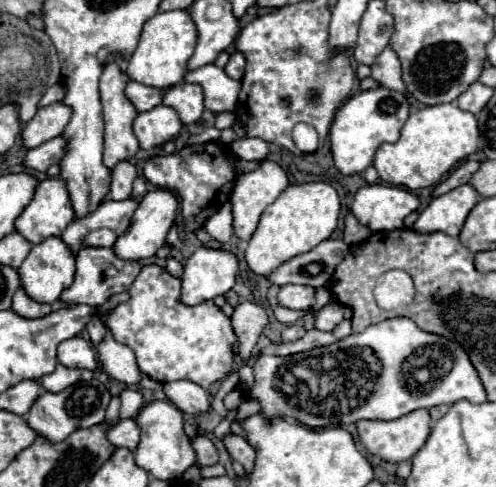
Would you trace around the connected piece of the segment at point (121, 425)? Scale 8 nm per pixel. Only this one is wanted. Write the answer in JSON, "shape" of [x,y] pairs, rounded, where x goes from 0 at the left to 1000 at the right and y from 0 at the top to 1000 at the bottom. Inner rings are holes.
{"shape":[[[242,860],[222,885],[218,901],[230,918],[254,918],[262,926],[274,926],[282,910],[282,877],[274,860]]]}

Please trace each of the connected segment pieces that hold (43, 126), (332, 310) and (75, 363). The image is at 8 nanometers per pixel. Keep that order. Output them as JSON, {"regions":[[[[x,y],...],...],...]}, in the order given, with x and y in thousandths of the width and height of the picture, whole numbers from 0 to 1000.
{"regions":[[[[105,211],[105,216],[81,220],[77,232],[69,236],[69,244],[44,269],[48,298],[56,306],[69,306],[69,302],[85,298],[89,290],[117,281],[129,269],[129,261],[137,257],[141,240],[145,240],[145,220],[137,220],[129,211]]],[[[657,626],[645,634],[637,651],[637,676],[645,680],[673,680],[673,671],[694,655],[685,626]]],[[[165,692],[133,696],[117,708],[117,741],[133,754],[161,758],[194,758],[194,725],[190,713]]]]}

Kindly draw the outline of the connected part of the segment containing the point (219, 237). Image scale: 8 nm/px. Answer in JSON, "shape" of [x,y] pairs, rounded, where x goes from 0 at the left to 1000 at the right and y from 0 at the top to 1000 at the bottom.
{"shape":[[[464,409],[431,441],[423,441],[415,450],[411,470],[444,499],[456,499],[468,487],[472,466],[468,466],[468,417],[464,417]]]}

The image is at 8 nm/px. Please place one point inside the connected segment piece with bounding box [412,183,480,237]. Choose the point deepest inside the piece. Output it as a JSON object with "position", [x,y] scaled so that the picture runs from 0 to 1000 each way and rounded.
{"position":[901,437]}

